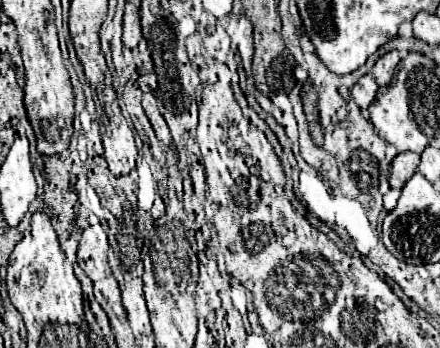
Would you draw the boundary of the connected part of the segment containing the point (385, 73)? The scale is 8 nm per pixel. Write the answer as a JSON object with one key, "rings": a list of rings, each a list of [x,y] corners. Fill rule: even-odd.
{"rings":[[[392,51],[392,53],[386,53],[384,57],[380,57],[372,69],[372,77],[376,79],[376,83],[380,87],[386,87],[392,77],[394,77],[394,69],[396,65],[400,63],[400,53],[398,51]]]}

